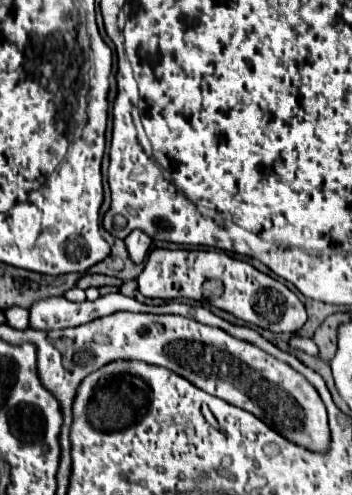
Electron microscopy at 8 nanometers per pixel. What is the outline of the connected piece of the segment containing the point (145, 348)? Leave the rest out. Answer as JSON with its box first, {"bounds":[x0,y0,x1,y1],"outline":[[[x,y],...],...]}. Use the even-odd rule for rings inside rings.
{"bounds":[67,312,331,452],"outline":[[[115,312],[111,316],[97,318],[89,324],[67,328],[67,340],[81,342],[83,360],[111,362],[117,358],[131,358],[171,368],[197,388],[255,414],[283,438],[311,452],[327,452],[331,446],[327,410],[317,390],[289,364],[273,358],[271,354],[259,350],[249,342],[229,336],[219,328],[199,324],[185,316]],[[257,372],[259,372],[259,396],[257,396]]]}

